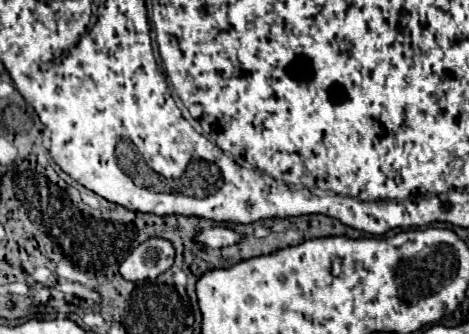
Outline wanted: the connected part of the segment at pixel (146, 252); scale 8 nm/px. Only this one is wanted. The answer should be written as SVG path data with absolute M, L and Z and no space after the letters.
M150 238L140 244L120 266L120 274L130 280L156 280L162 272L172 268L176 250L170 240Z

